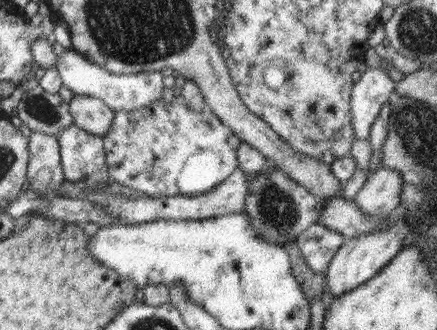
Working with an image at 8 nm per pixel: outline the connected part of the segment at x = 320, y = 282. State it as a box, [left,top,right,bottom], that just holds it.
[283,239,326,302]

